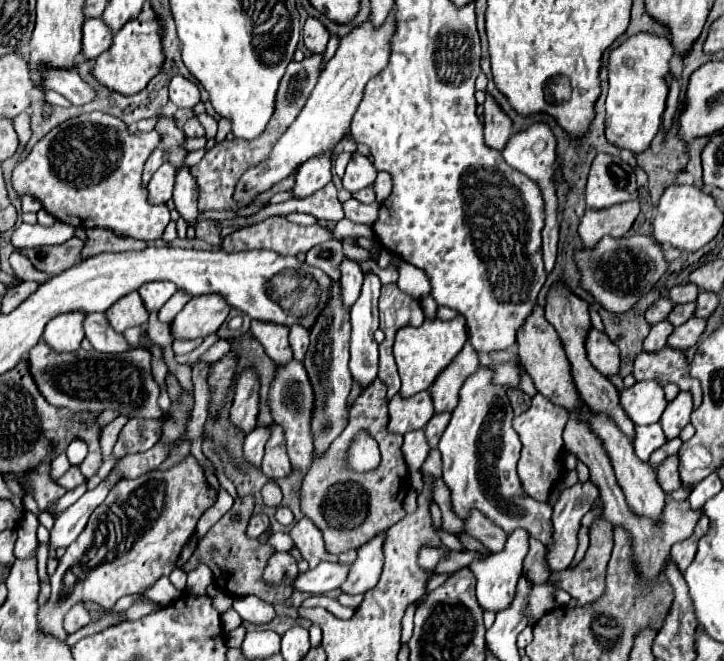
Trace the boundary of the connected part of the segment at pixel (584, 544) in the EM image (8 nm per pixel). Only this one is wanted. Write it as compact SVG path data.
M582 526L578 532L578 547L570 568L574 568L584 558L588 550L588 526Z

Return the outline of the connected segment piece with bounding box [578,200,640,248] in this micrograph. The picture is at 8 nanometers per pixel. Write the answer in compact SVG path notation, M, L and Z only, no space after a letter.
M638 200L616 204L614 208L606 208L606 210L588 208L578 226L578 234L586 248L594 248L604 236L622 238L634 224L638 212L640 212Z

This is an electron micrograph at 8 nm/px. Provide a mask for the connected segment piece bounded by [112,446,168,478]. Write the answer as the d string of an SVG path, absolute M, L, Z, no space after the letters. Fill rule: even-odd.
M154 446L154 448L140 452L140 454L126 454L124 458L120 458L114 464L112 472L116 472L116 470L122 472L124 474L122 478L136 478L140 474L156 470L166 456L168 456L168 450L162 446Z

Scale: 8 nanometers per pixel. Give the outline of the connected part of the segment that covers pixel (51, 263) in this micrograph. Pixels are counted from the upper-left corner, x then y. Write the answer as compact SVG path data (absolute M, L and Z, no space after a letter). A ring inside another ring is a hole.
M70 238L64 244L56 246L40 246L40 248L22 248L20 252L30 258L36 270L42 270L50 276L58 276L60 272L66 272L74 264L84 262L82 258L84 240Z

